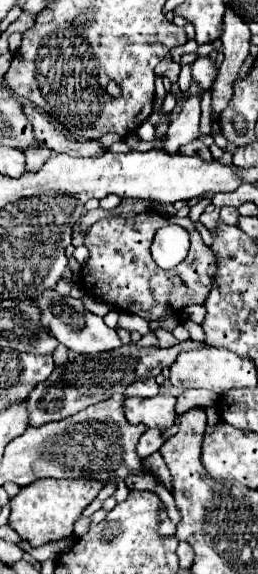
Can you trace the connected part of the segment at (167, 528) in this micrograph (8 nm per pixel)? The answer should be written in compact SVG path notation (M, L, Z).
M165 506L161 508L161 528L159 528L159 534L161 534L161 536L173 536L173 534L175 534L175 524L173 524L171 518L167 516Z

